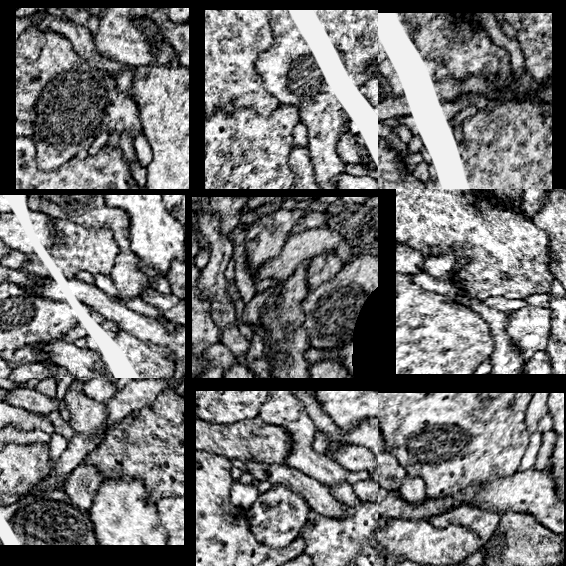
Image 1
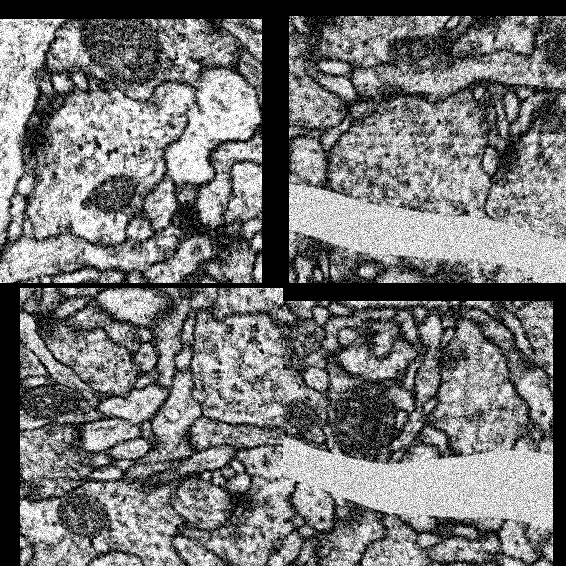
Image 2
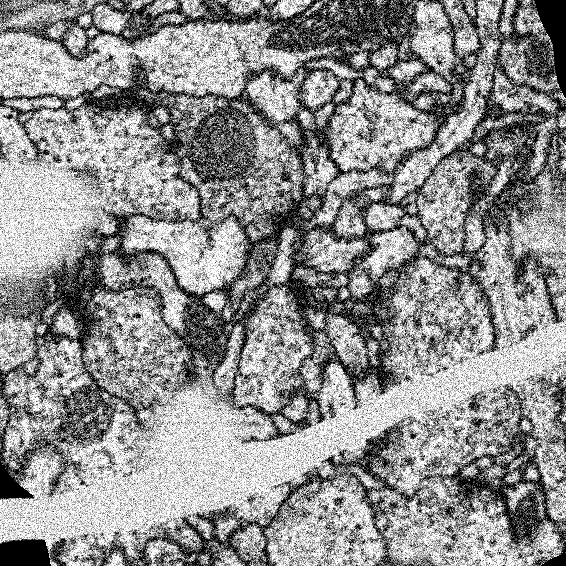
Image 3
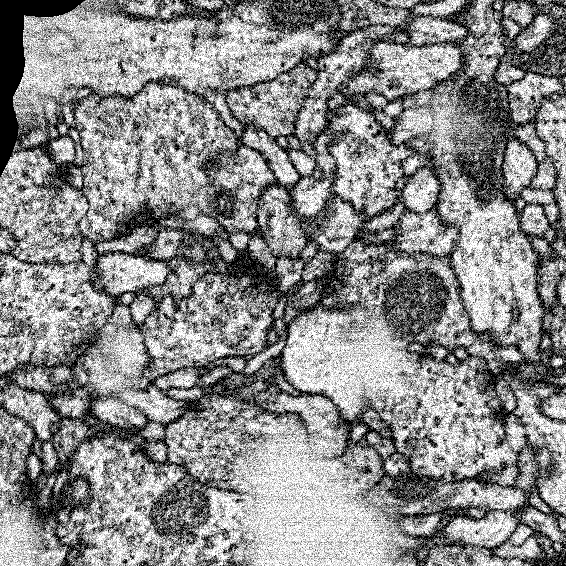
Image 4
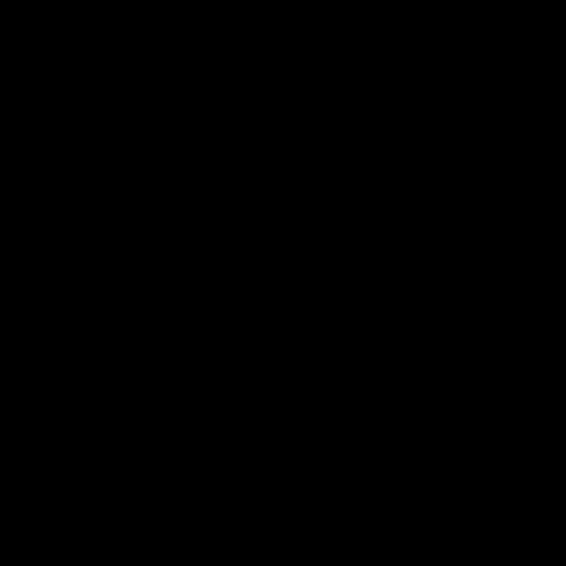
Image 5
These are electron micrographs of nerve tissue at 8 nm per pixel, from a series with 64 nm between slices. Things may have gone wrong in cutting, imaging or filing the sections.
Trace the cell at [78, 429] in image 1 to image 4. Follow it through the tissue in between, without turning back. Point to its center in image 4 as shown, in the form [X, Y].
[284, 235]

